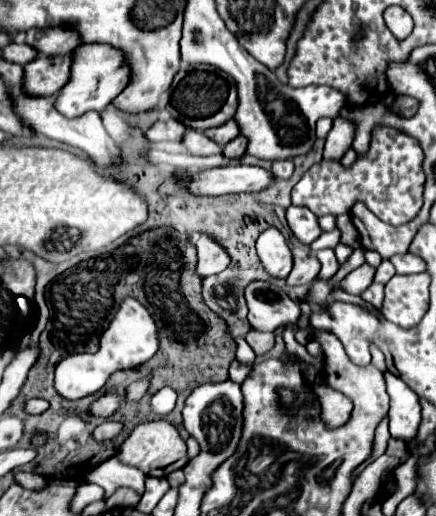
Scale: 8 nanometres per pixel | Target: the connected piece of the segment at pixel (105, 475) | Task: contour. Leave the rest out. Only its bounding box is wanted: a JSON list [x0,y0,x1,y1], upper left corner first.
[87,457,145,499]

